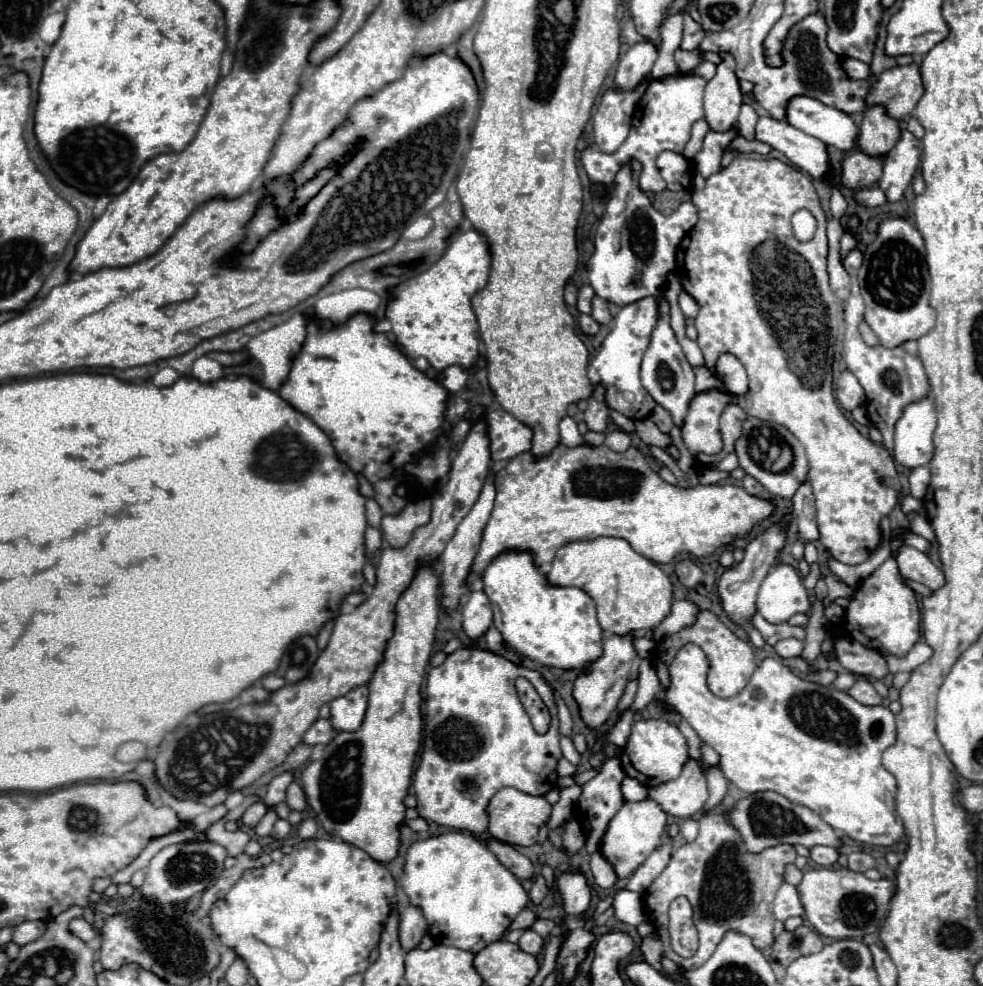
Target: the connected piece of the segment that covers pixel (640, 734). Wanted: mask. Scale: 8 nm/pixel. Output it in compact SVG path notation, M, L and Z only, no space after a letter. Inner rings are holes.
M663 719L635 721L629 743L625 745L625 751L623 751L623 771L647 787L657 787L665 781L679 777L687 759L689 759L689 753L687 753L685 737L675 725Z

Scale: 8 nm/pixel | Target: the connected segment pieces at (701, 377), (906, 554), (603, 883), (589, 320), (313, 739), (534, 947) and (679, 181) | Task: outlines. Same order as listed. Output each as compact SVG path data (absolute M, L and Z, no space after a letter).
M695 367L695 377L697 377L697 383L695 383L697 393L710 391L711 389L727 392L723 383L707 367Z
M909 545L901 547L901 551L897 555L897 563L899 563L899 571L905 579L923 583L933 591L937 591L945 585L945 573L937 565L933 565L933 561L925 553L921 553Z
M593 853L591 855L591 871L593 871L595 883L599 887L603 887L603 889L611 889L617 883L615 869L611 867L611 863L601 853Z
M581 315L579 317L579 327L585 335L595 335L599 331L599 323L591 315Z
M317 719L311 725L311 729L305 733L303 743L307 743L307 745L327 745L331 741L331 733L333 733L331 721L329 719Z
M525 929L525 933L523 933L521 939L519 939L519 947L521 947L525 953L537 955L537 953L545 947L545 941L543 941L533 929Z
M663 151L657 157L657 169L667 183L669 191L689 191L693 181L693 165L683 153Z

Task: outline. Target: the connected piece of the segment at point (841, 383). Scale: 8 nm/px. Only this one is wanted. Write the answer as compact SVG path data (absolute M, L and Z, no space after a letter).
M851 371L841 373L835 393L837 393L837 401L841 403L841 407L849 411L853 411L855 407L859 407L865 401L863 387L859 385L857 377Z

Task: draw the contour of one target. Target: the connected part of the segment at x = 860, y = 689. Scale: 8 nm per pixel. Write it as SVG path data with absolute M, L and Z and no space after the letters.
M857 679L857 683L847 691L853 699L857 699L861 705L881 705L883 697L873 689L873 685L867 679Z

